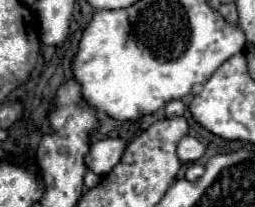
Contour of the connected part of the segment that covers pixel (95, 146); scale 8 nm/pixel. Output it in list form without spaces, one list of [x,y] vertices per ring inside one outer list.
[[[101,139],[89,145],[89,153],[85,155],[85,165],[97,173],[99,177],[109,173],[121,159],[127,143],[123,139]]]

